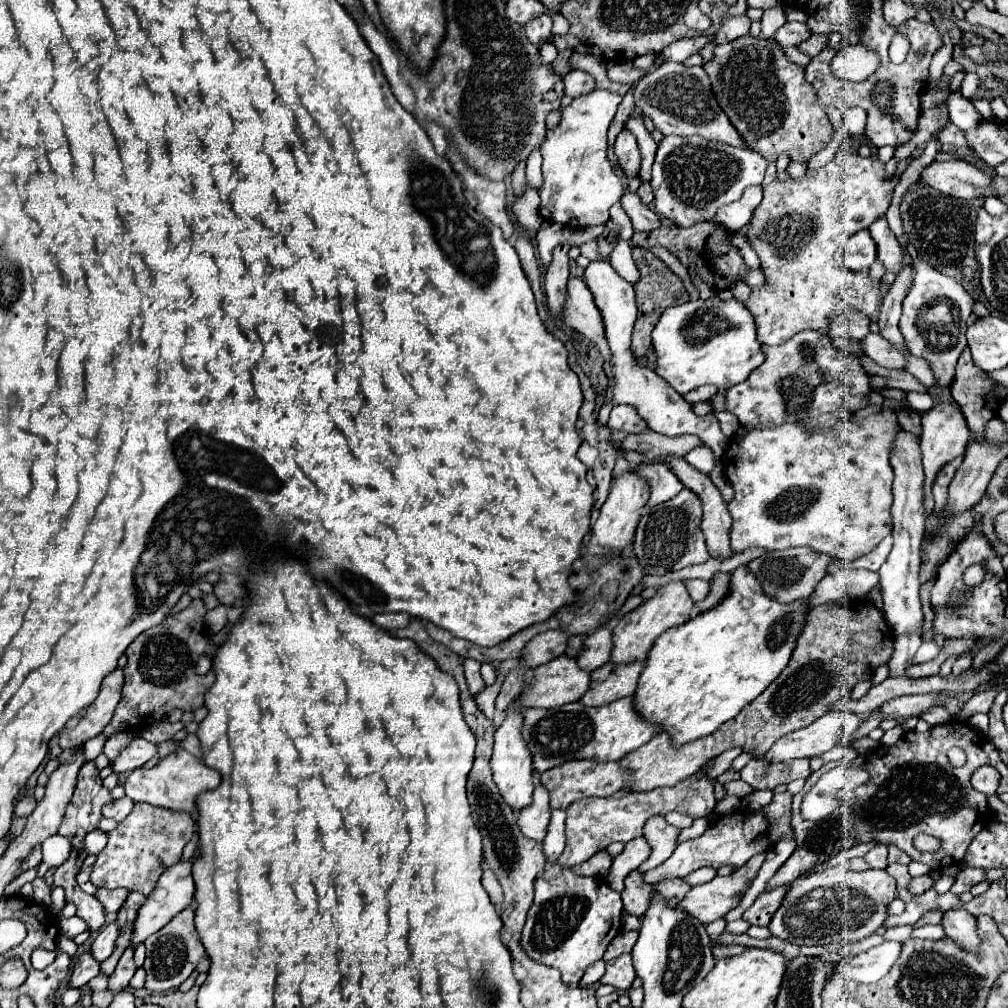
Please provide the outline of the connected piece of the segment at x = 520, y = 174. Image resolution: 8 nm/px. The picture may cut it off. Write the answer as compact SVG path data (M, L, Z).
M520 161L520 163L516 165L516 171L512 173L512 185L514 185L514 193L522 191L522 185L524 185L524 179L526 179L526 175L524 175L524 167L526 167L526 163L524 163L524 161Z

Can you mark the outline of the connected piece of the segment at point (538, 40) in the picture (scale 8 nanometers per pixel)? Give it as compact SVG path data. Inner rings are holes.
M546 13L546 15L538 15L538 19L532 19L524 25L526 29L526 35L532 43L536 45L542 45L550 39L550 29L552 29L552 17Z

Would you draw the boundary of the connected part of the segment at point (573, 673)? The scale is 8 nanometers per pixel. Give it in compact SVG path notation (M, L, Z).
M560 655L532 671L532 683L522 693L524 707L560 707L572 701L580 701L588 691L590 673L578 667L578 661Z

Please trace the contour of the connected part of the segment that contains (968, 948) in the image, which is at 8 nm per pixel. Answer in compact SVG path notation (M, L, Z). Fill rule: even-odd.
M962 909L948 911L948 913L944 913L942 927L944 927L946 935L952 941L956 941L964 953L976 953L980 949L982 939L976 931L976 917L974 915L966 913Z

